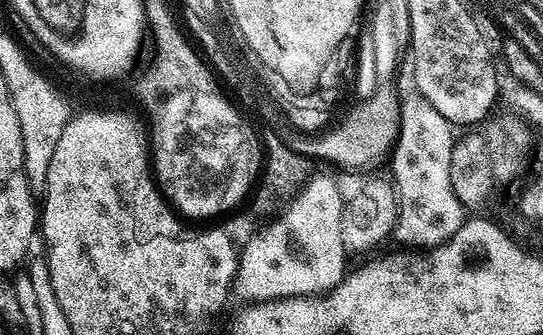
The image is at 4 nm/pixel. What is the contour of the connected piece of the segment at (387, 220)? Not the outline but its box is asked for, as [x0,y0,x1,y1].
[333,171,397,252]

